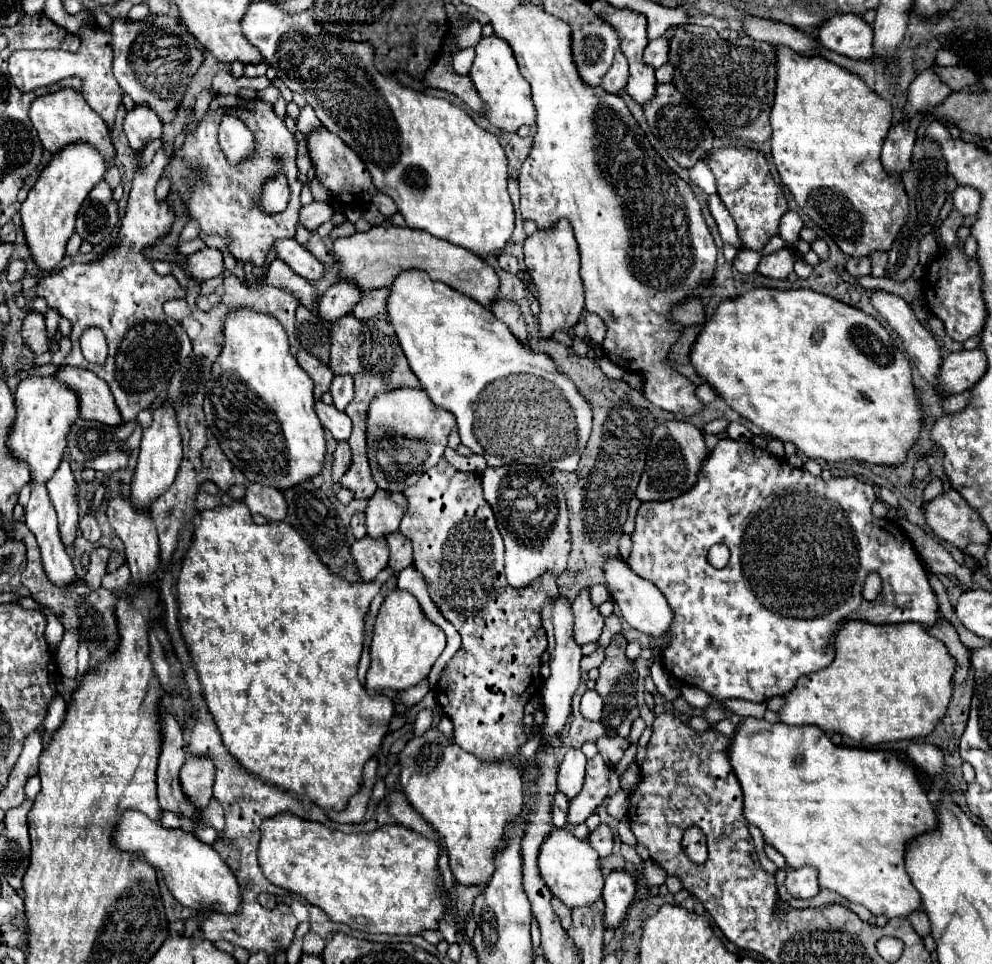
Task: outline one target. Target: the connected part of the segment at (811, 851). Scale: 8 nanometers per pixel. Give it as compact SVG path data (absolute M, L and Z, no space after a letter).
M744 719L742 725L738 725L730 749L728 749L728 759L730 765L738 777L738 783L744 791L744 817L750 825L756 825L762 835L764 841L768 845L772 845L778 853L784 855L786 863L790 869L800 869L800 867L814 867L818 871L818 885L820 889L828 889L834 891L842 897L846 897L852 903L860 903L866 909L870 909L874 915L886 915L888 919L892 917L906 917L912 911L920 909L920 895L914 889L914 885L910 883L910 877L904 869L904 843L910 837L916 837L928 829L932 829L936 825L936 815L934 815L934 807L930 805L924 789L920 787L920 783L916 781L916 775L912 771L912 767L904 765L902 761L898 761L892 753L888 751L870 751L870 749L854 749L854 747L836 747L830 737L818 727L818 725L802 725L802 727L790 727L784 723L766 723L760 719Z

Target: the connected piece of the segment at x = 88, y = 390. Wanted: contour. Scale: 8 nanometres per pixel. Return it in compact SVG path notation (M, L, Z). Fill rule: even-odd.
M66 365L66 367L56 367L56 373L52 377L76 393L82 419L96 419L112 427L122 423L110 387L98 375L86 369Z

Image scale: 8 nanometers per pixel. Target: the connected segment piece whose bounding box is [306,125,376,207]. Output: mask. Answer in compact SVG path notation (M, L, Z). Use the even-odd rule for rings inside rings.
M324 125L312 129L306 135L306 143L308 143L312 167L316 169L316 181L322 183L338 203L342 203L346 207L348 205L366 207L370 201L370 195L374 193L376 187L370 179L370 173L366 171L366 165L362 163L362 159L358 159L358 155L350 147L346 147L346 143L342 143L342 139L338 139L338 135L332 135Z

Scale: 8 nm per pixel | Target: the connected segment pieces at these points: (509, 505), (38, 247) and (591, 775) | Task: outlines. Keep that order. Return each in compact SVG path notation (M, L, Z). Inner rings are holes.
M506 465L506 467L486 467L482 473L482 487L484 487L484 499L490 503L498 529L502 533L504 545L506 545L506 579L514 589L526 589L534 581L538 581L542 575L552 573L554 577L562 575L566 571L566 561L570 553L570 533L568 533L568 509L564 501L564 493L560 483L554 479L554 475L536 465ZM510 491L516 491L516 499L506 499Z
M78 143L62 149L46 169L40 173L36 185L30 189L26 201L20 207L22 231L26 237L26 247L34 265L40 271L54 271L66 253L66 241L74 233L76 213L82 201L88 197L88 191L98 185L106 173L106 163L88 143Z
M596 755L594 759L590 759L586 767L584 789L574 799L570 799L568 807L570 827L584 823L596 811L596 807L604 803L604 799L608 797L608 779L610 779L610 769L602 761L602 757Z

